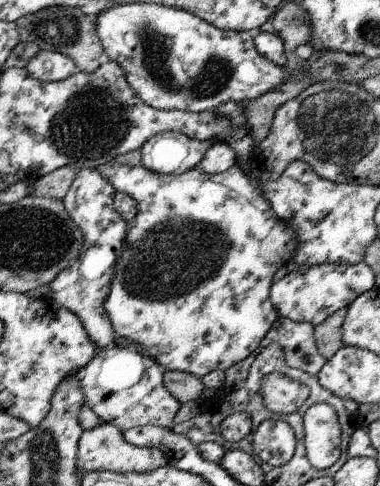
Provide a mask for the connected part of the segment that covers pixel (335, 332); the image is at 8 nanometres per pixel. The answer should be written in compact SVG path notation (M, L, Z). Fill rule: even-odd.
M347 308L334 312L327 320L315 326L314 337L318 351L330 359L340 348L346 347L342 339L341 327Z

